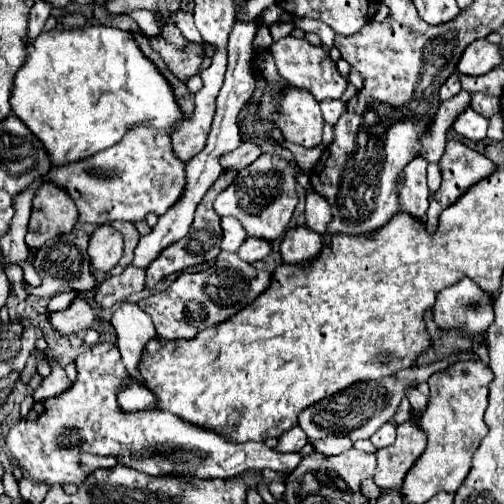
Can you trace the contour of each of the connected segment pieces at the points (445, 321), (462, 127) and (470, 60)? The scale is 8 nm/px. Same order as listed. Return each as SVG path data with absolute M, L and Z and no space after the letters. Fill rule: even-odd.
M464 278L458 284L444 288L436 296L436 304L432 310L434 322L438 324L440 330L456 330L462 332L464 336L474 338L486 334L486 328L490 328L490 324L494 322L494 296L486 296L486 292L478 288L478 284L474 284L470 278Z
M468 108L468 110L464 110L464 112L456 118L456 122L454 122L452 128L454 128L458 134L462 134L464 138L470 138L470 140L474 140L474 142L480 142L480 140L486 138L488 120L486 120L482 114L478 114L478 112L474 112L472 108Z
M484 38L484 40L474 40L474 44L466 48L466 52L458 62L458 72L480 76L490 72L498 64L500 64L500 46L494 46Z

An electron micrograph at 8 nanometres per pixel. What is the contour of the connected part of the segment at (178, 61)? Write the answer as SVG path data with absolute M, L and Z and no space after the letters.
M160 36L150 38L150 42L152 42L152 48L164 58L164 62L182 82L188 82L190 76L198 74L198 68L204 58L204 50L198 44L188 44L184 50L178 50L174 44L166 42Z

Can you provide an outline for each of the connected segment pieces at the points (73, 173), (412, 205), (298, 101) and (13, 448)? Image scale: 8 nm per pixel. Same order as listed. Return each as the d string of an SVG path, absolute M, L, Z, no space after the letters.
M136 126L112 148L82 162L60 166L48 172L46 180L64 186L74 198L80 220L106 224L114 220L144 220L148 212L164 214L184 190L184 162L172 154L170 134L150 126Z
M418 156L404 168L404 180L400 184L402 210L408 212L414 220L424 220L428 210L430 190L426 184L426 168L428 160L422 160L422 156Z
M264 50L262 54L256 52L256 58L258 58L258 62L256 62L254 70L264 80L264 94L258 100L258 110L254 114L256 122L278 128L282 132L282 136L292 144L300 144L304 148L318 146L322 142L324 118L322 118L320 106L314 100L314 96L310 96L310 92L302 92L302 88L290 88L290 84L286 84L282 80L282 76L278 76L278 70L274 68L274 58L270 56L268 50Z
M98 342L88 346L78 358L78 378L60 396L40 400L26 418L20 418L6 436L12 460L36 482L42 484L80 485L88 472L82 468L80 456L118 456L120 464L146 472L150 476L194 476L194 478L232 478L246 470L278 470L292 472L300 460L300 452L278 452L264 442L234 444L212 430L192 426L178 416L154 408L124 414L116 402L116 390L126 378L118 346Z

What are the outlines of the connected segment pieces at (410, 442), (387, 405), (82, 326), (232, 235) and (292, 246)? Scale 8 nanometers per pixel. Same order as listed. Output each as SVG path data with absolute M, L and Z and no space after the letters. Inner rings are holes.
M404 422L398 426L398 438L392 446L376 450L378 466L374 474L376 486L380 486L382 492L388 492L390 488L400 490L402 480L406 472L414 466L414 462L422 456L426 450L426 436L420 432L416 422Z
M386 376L382 380L362 380L352 384L350 388L312 404L310 408L302 410L298 416L298 426L310 440L322 440L328 436L348 436L352 442L360 438L370 438L382 424L390 422L408 390L414 390L418 382L414 380L400 380L398 376Z
M76 298L76 300L70 304L70 308L50 314L48 320L50 320L52 328L54 328L58 334L70 336L70 334L78 334L80 330L86 332L86 330L92 326L94 318L96 318L94 308L92 308L86 300Z
M232 216L222 218L222 230L224 230L222 250L226 250L226 252L236 252L236 250L240 248L240 244L246 240L246 230L244 230L242 224L238 224L238 220L234 220Z
M296 226L286 232L280 242L280 254L284 264L312 262L322 252L322 236L306 226Z

